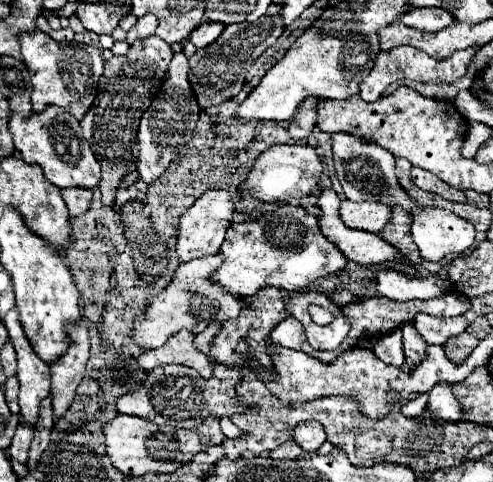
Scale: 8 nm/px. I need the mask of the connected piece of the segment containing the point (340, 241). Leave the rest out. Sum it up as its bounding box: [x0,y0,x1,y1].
[317,188,409,266]

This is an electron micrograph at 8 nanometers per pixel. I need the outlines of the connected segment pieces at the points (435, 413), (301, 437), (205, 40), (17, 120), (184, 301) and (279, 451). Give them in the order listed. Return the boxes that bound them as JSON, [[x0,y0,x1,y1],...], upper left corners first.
[[425,382,465,422],[293,422,327,452],[189,22,225,48],[9,106,101,188],[129,256,241,348],[271,440,303,460]]

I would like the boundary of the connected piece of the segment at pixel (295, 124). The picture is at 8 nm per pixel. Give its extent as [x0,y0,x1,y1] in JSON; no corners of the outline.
[287,98,319,140]

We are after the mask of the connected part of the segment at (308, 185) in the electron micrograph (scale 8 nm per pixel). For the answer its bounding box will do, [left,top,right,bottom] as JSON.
[247,144,321,202]

